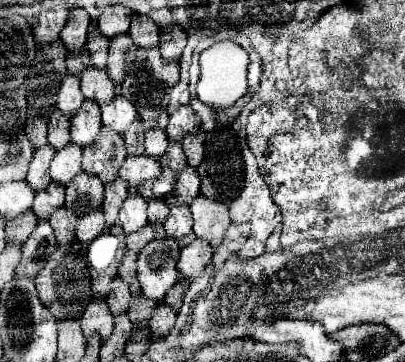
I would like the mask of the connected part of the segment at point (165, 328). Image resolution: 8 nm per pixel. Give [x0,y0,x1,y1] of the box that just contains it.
[149,302,175,336]

